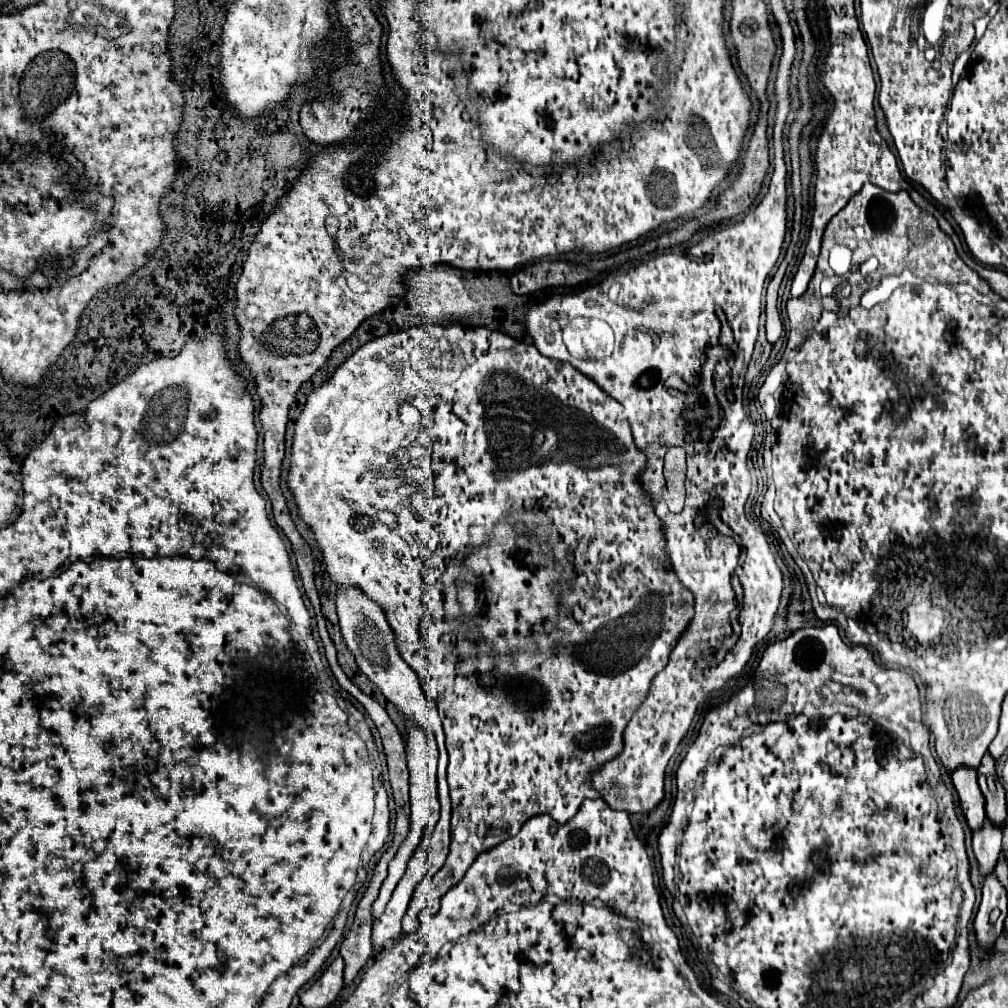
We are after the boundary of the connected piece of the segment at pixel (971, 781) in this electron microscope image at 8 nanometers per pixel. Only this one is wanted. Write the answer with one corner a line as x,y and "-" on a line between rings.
959,766
957,770
953,770
951,778
969,828
981,828
985,820
985,798
981,794
981,788
977,786
977,770
965,770
965,766

